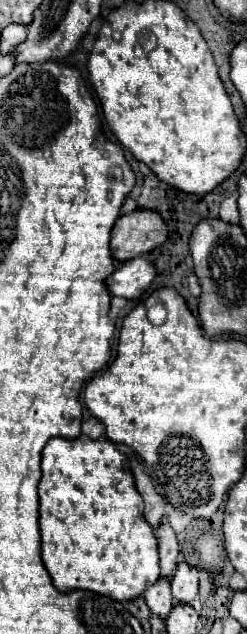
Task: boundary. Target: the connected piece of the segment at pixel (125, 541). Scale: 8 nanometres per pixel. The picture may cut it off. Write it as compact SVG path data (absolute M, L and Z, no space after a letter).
M81 435L77 439L51 439L41 455L41 481L39 481L39 531L41 531L41 557L43 563L53 579L53 585L61 591L71 591L71 589L87 589L93 593L101 593L107 595L115 601L123 601L123 599L135 599L137 595L145 593L145 589L155 583L159 579L159 551L157 551L157 539L149 527L149 523L143 517L143 499L135 487L135 477L131 473L129 467L129 459L127 455L119 453L117 447L107 439L91 439L87 435Z

